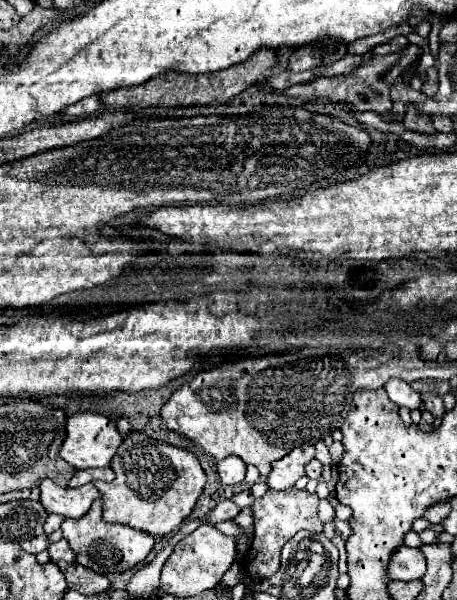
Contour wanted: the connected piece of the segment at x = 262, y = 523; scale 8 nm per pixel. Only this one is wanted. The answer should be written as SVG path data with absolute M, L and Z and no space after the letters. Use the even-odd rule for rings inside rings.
M292 486L288 490L275 491L269 489L262 498L256 498L254 510L254 542L246 554L244 568L246 574L254 580L266 580L276 574L280 568L280 552L286 540L290 540L298 530L310 530L312 534L322 532L322 522L318 520L320 499L316 494L308 494L306 490L298 490Z

